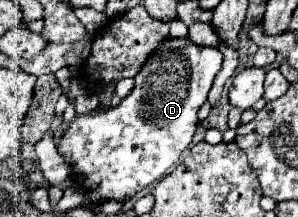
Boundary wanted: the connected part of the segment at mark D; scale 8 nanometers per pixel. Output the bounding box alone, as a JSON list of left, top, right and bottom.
[60,39,222,201]

